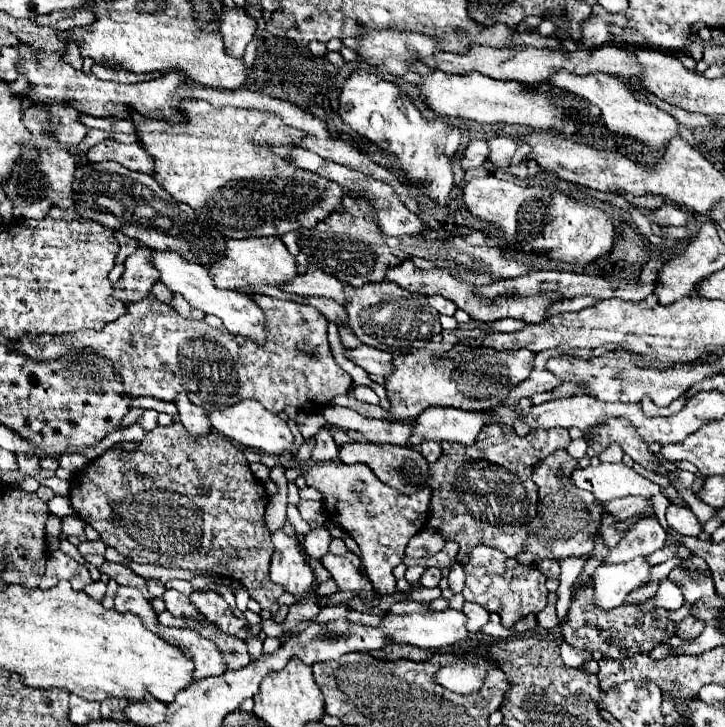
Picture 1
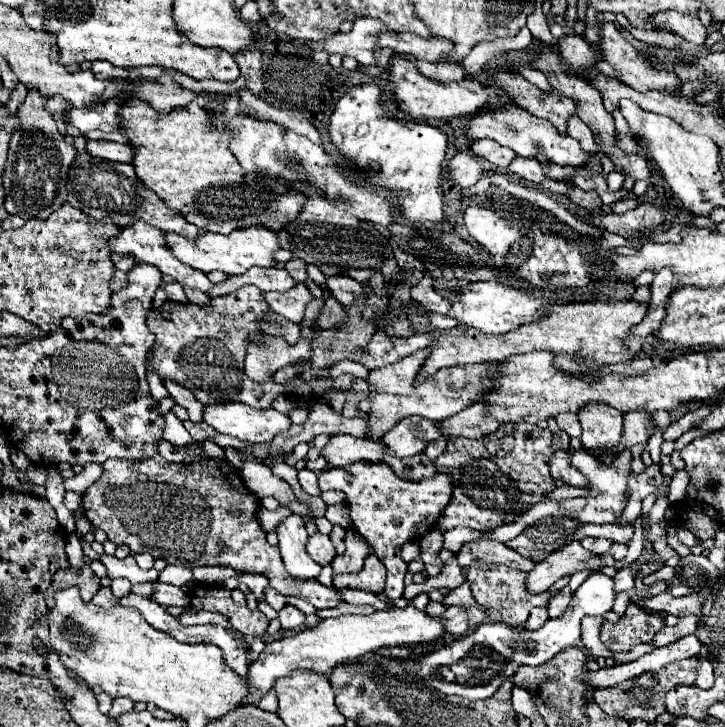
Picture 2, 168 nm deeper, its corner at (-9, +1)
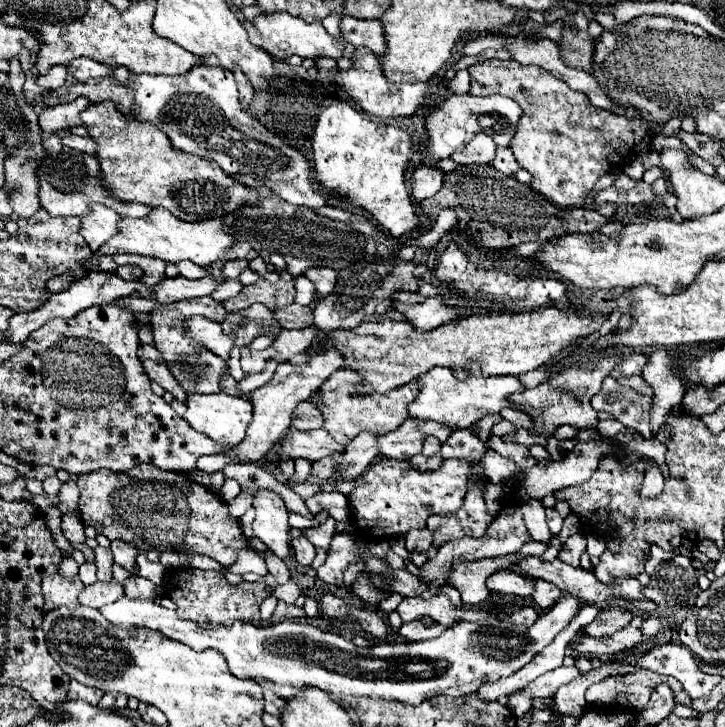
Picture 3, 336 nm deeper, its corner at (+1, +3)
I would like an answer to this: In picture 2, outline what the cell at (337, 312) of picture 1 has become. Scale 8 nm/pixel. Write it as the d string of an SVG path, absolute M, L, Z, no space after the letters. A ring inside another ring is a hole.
M296 284L286 292L264 292L264 300L268 300L270 310L282 314L292 322L300 322L304 318L304 308L314 296L304 284Z

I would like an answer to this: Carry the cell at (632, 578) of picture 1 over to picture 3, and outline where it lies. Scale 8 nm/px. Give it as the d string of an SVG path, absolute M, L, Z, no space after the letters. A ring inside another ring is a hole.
M564 594L552 608L548 608L548 612L542 612L536 620L534 626L530 628L522 628L516 626L508 620L500 620L496 616L486 618L484 624L480 622L460 622L452 628L448 628L446 632L442 632L442 636L432 638L432 640L424 640L424 642L402 642L402 644L378 644L372 648L358 648L352 640L342 638L340 634L334 632L324 632L320 628L314 628L310 624L304 622L280 622L274 626L254 626L254 624L244 624L244 622L234 622L232 626L216 626L216 628L200 628L196 622L192 620L182 620L176 616L174 610L166 610L164 606L156 604L156 602L146 602L146 600L130 600L130 598L120 598L108 606L102 606L100 612L106 616L106 620L110 620L112 624L118 624L122 628L130 628L130 626L144 626L144 628L152 628L162 632L164 636L178 640L190 648L194 648L196 652L206 650L206 648L214 648L218 650L226 662L230 672L236 678L256 678L260 682L268 682L274 690L276 696L280 698L290 698L298 694L298 688L310 684L316 688L322 688L326 692L332 692L334 702L342 702L348 696L372 696L372 698L384 698L384 700L400 700L400 702L408 702L408 704L420 704L432 696L466 696L476 692L484 682L494 682L502 676L510 676L516 670L524 668L532 656L536 656L544 646L548 646L570 622L572 618L580 612L582 602L580 598L572 596L572 594Z

